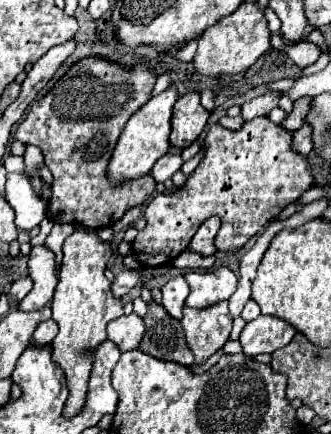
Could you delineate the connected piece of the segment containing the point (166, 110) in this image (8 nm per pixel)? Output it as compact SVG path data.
M168 86L164 92L152 96L138 112L132 114L132 118L128 120L126 128L120 134L120 140L114 148L110 166L108 166L108 176L112 182L124 182L124 180L132 180L136 176L144 176L152 170L154 162L164 156L170 148L170 118L172 118L172 108L174 102L178 100L178 90L174 86Z

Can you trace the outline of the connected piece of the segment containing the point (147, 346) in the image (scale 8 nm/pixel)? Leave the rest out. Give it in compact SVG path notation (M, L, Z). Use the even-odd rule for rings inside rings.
M150 302L148 312L142 320L146 324L144 340L140 342L140 350L144 354L150 354L158 360L178 362L184 366L194 364L194 356L184 340L184 330L180 322L168 316L162 304Z

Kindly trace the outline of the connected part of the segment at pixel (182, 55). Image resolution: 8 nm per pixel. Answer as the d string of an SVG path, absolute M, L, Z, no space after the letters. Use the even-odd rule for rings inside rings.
M198 40L190 41L182 50L175 54L175 57L182 62L191 62L197 50Z

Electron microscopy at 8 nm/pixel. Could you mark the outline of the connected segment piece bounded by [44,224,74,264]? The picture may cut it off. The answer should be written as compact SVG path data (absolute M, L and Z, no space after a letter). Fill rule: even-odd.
M54 224L52 232L48 234L48 238L46 238L46 242L44 242L44 244L56 254L58 264L60 264L60 258L62 258L62 242L66 240L66 236L68 236L72 230L74 230L72 224Z

